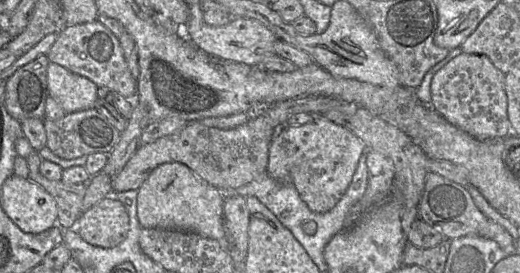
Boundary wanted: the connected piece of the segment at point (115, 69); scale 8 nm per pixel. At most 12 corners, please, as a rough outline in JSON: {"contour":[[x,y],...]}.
{"contour":[[98,20],[66,26],[50,62],[130,100],[138,80]]}

